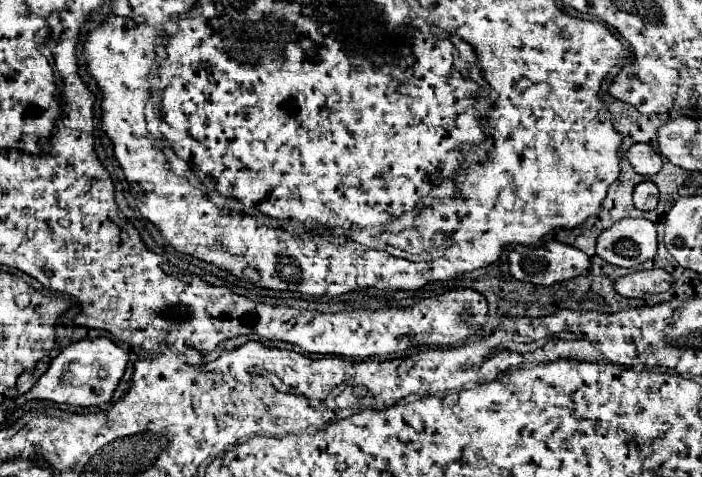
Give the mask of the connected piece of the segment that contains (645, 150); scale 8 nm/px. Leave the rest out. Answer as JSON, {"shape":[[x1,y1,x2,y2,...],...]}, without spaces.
{"shape":[[636,143,626,153,630,165,640,175,654,175,662,169,662,157,646,143]]}

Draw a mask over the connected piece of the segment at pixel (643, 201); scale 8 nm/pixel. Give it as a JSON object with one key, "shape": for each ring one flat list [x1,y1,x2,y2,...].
{"shape":[[644,181,634,189,634,207,640,211,652,211,658,205,658,187,652,181]]}

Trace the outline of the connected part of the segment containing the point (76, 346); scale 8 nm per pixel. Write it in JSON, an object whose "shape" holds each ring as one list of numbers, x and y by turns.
{"shape":[[94,337,70,343,50,363,48,371,36,381,36,385,20,397,20,403,42,399,72,407,100,407,110,401,114,389,118,387,120,377,124,375,126,363,128,363,128,353,108,337]]}

